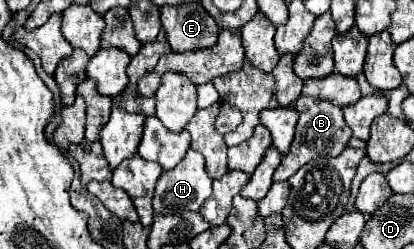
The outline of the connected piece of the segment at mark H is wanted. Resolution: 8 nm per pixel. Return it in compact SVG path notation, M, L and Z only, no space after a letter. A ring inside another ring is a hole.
M189 149L183 161L171 171L165 171L155 187L155 213L199 211L211 197L211 177L205 171L205 159L199 151Z

